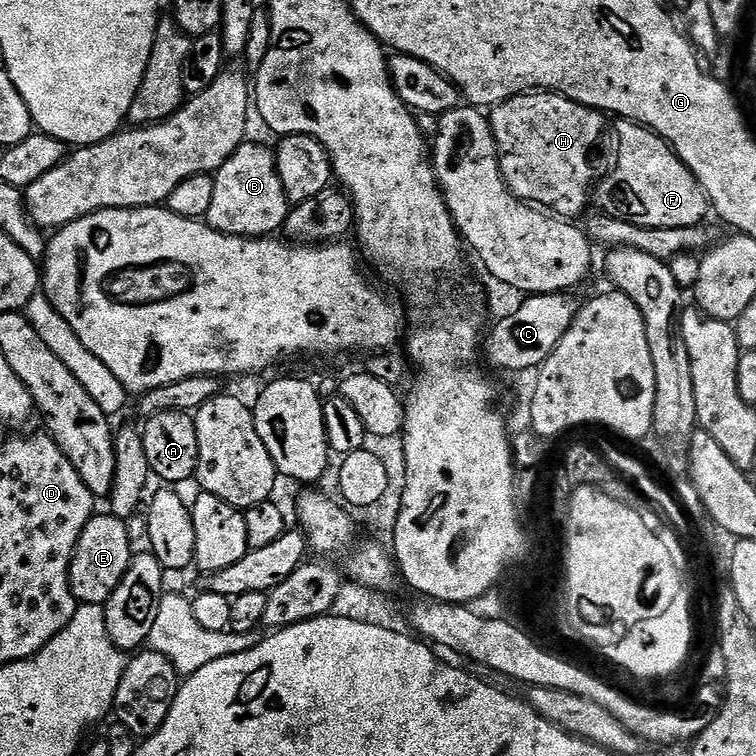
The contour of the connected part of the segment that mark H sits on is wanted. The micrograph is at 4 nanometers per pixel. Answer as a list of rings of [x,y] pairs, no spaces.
[[[547,90],[523,92],[496,105],[491,109],[490,123],[506,186],[525,204],[539,206],[562,220],[583,217],[592,183],[610,168],[607,122],[605,113],[597,108],[587,108]]]

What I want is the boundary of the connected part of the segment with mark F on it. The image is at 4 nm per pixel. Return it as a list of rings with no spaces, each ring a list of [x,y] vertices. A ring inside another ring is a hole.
[[[617,119],[614,124],[614,163],[606,181],[612,188],[621,188],[620,200],[602,204],[609,216],[620,216],[639,228],[677,228],[705,223],[709,215],[708,195],[694,174],[678,158],[676,151],[656,132],[635,124],[633,120]]]

